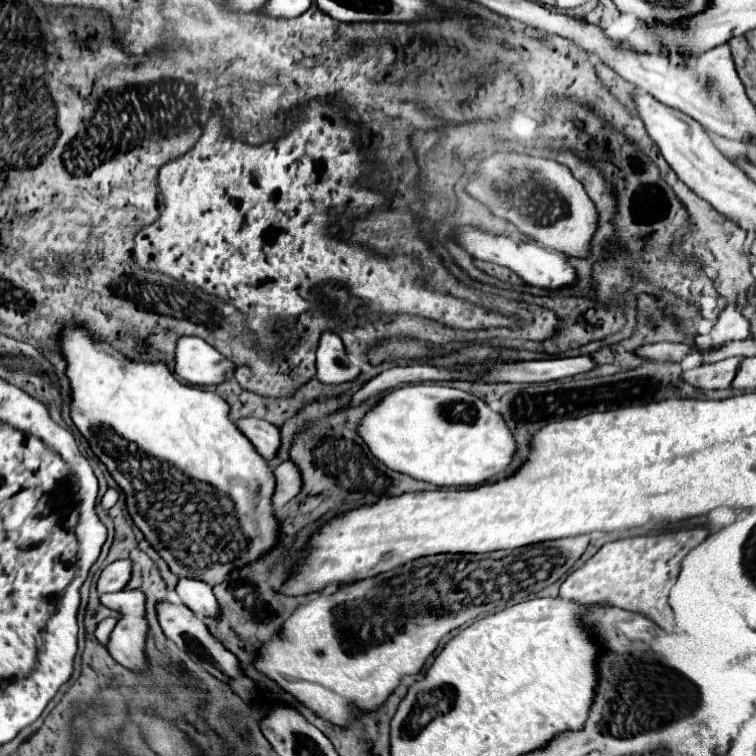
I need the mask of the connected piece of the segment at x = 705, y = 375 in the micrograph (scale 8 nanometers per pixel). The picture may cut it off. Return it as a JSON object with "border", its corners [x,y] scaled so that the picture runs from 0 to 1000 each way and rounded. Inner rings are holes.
{"border":[[[962,474],[956,479],[946,479],[946,484],[922,484],[917,489],[903,489],[901,503],[927,516],[964,513],[975,495],[978,479],[980,474]]]}

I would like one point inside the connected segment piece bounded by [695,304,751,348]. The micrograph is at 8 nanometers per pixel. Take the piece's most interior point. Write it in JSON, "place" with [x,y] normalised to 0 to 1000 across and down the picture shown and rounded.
{"place":[967,430]}

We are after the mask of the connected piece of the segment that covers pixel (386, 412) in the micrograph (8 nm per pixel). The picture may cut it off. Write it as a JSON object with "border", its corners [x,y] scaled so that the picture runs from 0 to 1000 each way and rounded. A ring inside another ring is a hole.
{"border":[[[536,508],[512,519],[472,563],[491,601],[512,619],[575,643],[634,643],[668,627],[681,582],[665,553],[612,516],[581,508]]]}

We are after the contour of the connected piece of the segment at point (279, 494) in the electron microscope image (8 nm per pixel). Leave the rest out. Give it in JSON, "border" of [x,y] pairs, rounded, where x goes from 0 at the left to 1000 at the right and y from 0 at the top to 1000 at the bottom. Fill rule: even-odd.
{"border":[[[374,611],[361,622],[364,630],[364,651],[358,656],[358,664],[364,672],[372,672],[380,667],[393,651],[396,651],[396,627],[385,611]]]}

